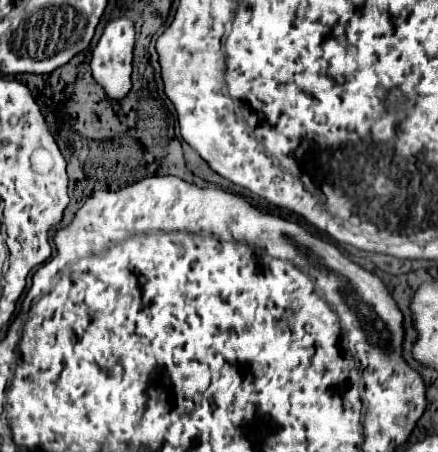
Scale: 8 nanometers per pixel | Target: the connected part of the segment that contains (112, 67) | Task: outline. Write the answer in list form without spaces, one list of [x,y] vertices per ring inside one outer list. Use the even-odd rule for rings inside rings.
[[[126,17],[114,19],[106,25],[96,49],[92,51],[92,77],[94,81],[104,89],[106,95],[110,95],[110,99],[124,99],[132,87],[130,83],[130,75],[132,75],[132,49],[134,49],[134,23]]]

